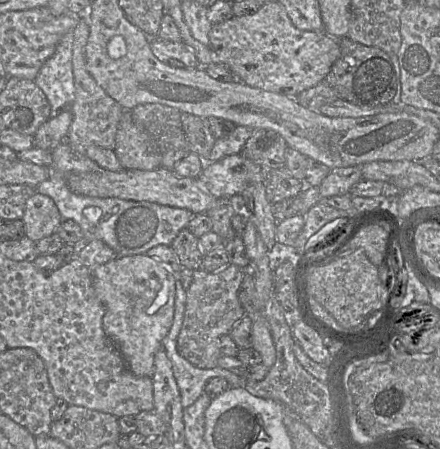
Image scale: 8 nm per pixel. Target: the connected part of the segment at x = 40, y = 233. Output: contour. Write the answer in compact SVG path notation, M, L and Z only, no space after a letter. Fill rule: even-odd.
M35 193L26 201L22 221L25 236L38 242L54 234L62 218L50 197Z

